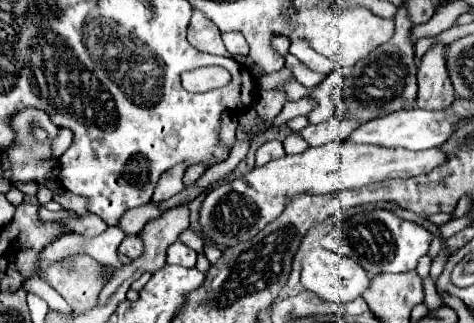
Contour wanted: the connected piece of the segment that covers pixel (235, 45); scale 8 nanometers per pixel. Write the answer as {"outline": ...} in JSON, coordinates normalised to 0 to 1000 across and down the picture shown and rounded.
{"outline":[[[475,99],[475,105],[470,105],[470,130],[475,130],[475,149],[479,149],[487,167],[521,167],[521,161],[525,161],[525,136],[517,130],[517,111],[513,111],[513,105]]]}

